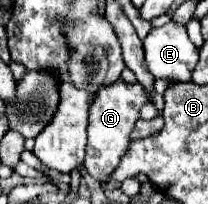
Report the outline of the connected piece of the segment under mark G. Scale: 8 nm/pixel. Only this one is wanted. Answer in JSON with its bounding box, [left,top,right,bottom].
[84,78,148,184]

